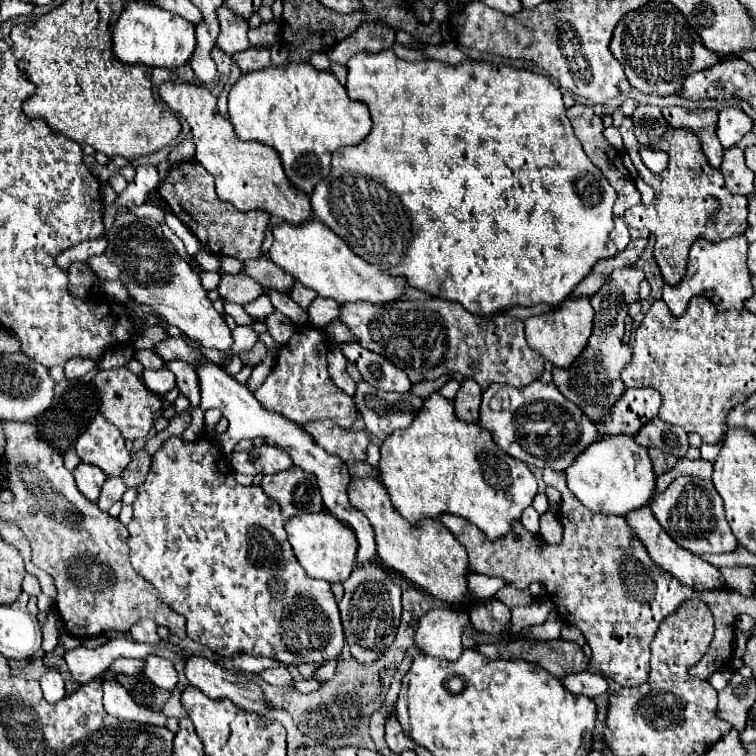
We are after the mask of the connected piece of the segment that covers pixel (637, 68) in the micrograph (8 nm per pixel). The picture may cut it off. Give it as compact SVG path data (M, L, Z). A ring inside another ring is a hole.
M649 1L649 5L627 13L613 29L609 49L623 65L631 87L657 97L675 95L677 89L681 89L681 81L685 81L689 73L697 73L721 61L713 51L701 45L701 39L687 25L685 17L681 17L681 11L669 5L669 1Z

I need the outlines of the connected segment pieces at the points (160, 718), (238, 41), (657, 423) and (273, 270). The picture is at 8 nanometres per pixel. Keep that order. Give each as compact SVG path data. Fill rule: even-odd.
M107 677L103 681L103 705L105 711L113 717L125 719L125 721L137 721L137 723L151 723L151 725L165 725L165 715L161 711L141 707L137 705L127 689L117 683L113 677Z
M221 5L217 15L219 15L219 23L221 23L221 33L219 33L217 45L221 47L221 51L231 57L239 51L249 49L251 47L251 43L247 39L249 27L247 27L245 19L237 17L235 13L229 13L229 9L225 9L225 5Z
M655 417L649 425L641 427L641 433L635 437L637 445L641 447L657 447L667 455L683 459L689 449L689 435L679 425L669 425Z
M261 255L257 259L243 261L243 273L249 275L253 281L257 281L265 287L277 289L281 293L291 291L291 287L295 283L295 279L289 277L289 273L285 273L281 267L273 265L273 261L269 261L265 255Z

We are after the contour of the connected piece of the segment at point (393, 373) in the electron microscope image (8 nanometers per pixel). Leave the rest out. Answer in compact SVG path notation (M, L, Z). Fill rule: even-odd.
M331 337L331 345L341 349L341 353L359 369L359 373L363 375L363 381L367 381L375 389L397 391L397 393L407 393L411 389L411 381L409 377L405 377L405 371L397 369L379 353L363 349L359 343L341 345L333 337Z

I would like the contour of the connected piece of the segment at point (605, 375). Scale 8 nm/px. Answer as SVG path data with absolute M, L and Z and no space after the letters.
M607 283L603 285L593 297L591 297L591 307L595 309L595 325L593 325L593 335L589 339L587 349L581 353L579 365L571 365L569 369L559 369L553 367L553 383L561 391L563 397L573 401L589 419L603 417L609 411L609 405L621 397L625 391L625 385L621 383L621 369L625 367L625 361L629 361L631 353L629 347L623 345L623 325L627 317L627 305L623 301L623 293L617 285Z

